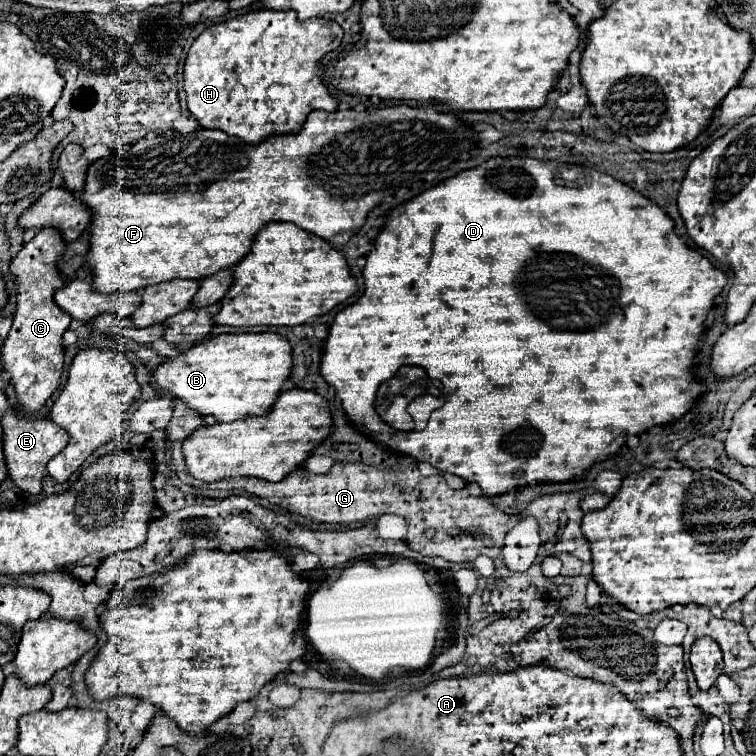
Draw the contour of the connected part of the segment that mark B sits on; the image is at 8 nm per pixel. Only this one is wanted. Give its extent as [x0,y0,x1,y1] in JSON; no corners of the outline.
[152,333,292,421]

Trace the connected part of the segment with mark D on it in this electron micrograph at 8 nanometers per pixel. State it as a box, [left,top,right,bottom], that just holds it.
[320,157,728,497]

